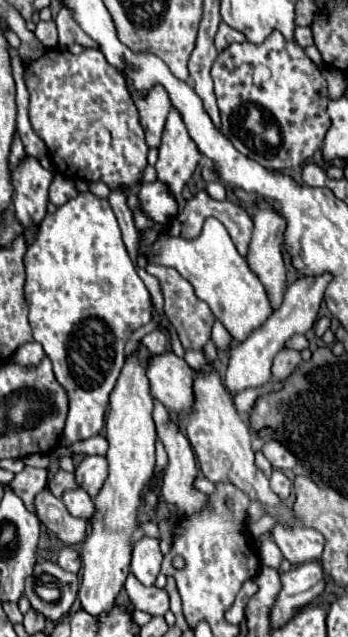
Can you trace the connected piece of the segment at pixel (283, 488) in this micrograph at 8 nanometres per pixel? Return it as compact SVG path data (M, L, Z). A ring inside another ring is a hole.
M273 470L271 474L271 490L281 498L281 500L287 500L289 492L291 492L291 480L281 472L281 470Z

